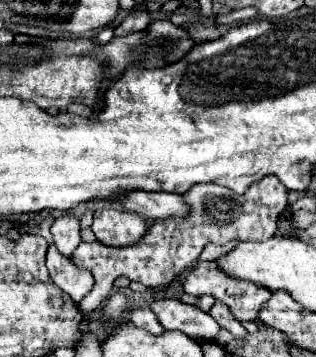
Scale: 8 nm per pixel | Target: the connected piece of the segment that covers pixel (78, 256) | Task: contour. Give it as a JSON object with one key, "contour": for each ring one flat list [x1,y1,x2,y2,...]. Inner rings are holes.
{"contour":[[267,176,267,180,251,186,243,196,233,196,233,192,219,188,217,184,197,184,183,198,187,204,191,204,191,216,187,216,187,220,157,220,149,226,147,236,139,240,139,244,127,248,111,248,101,242,81,242,69,256,79,268,89,270,95,278,93,292,79,302,79,310,83,314,79,328,81,336,89,330,93,312,111,296,115,278,127,276,129,280,141,282,155,292,165,292,183,270,199,260,199,254,207,242,227,244,229,240,259,242,273,238,277,230,277,216,289,204,289,190,275,180,275,176]]}

